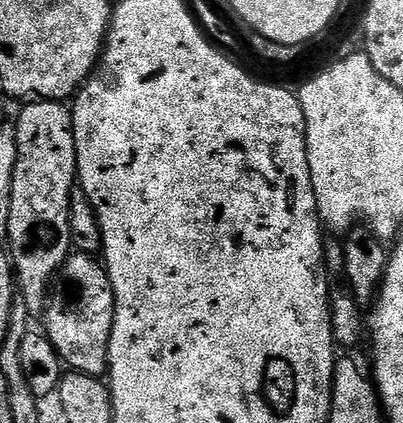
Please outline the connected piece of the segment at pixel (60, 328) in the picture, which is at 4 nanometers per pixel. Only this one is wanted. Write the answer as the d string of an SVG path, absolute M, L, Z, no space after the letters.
M92 254L69 255L51 285L42 313L42 328L71 371L99 377L107 373L108 343L115 309L116 299L107 267Z

